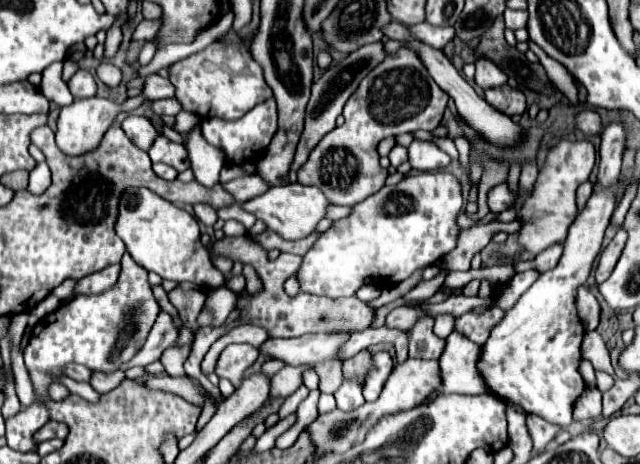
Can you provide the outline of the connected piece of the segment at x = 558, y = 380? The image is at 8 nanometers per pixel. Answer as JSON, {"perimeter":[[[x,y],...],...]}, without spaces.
{"perimeter":[[[617,187],[589,197],[585,209],[569,225],[569,235],[563,243],[563,255],[557,267],[543,273],[505,313],[491,331],[477,363],[491,393],[561,427],[573,421],[573,405],[585,391],[585,381],[577,371],[581,339],[585,335],[575,307],[577,289],[587,281],[601,249],[615,207],[615,195]]]}

